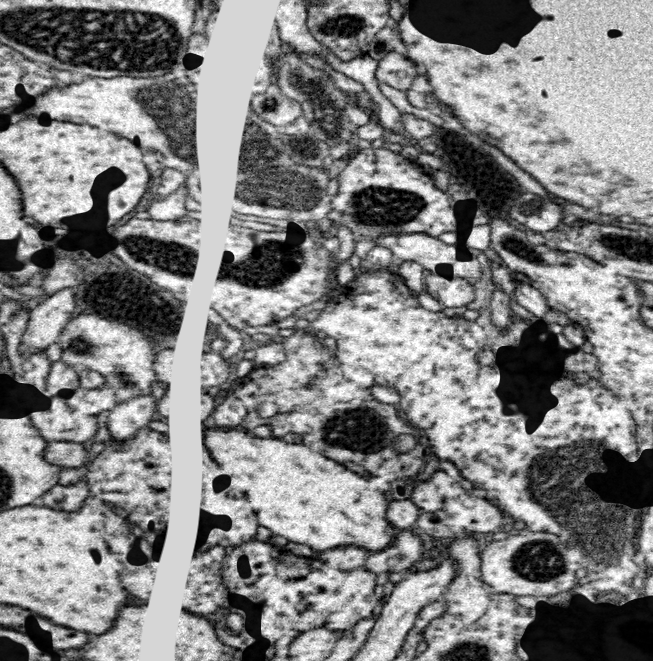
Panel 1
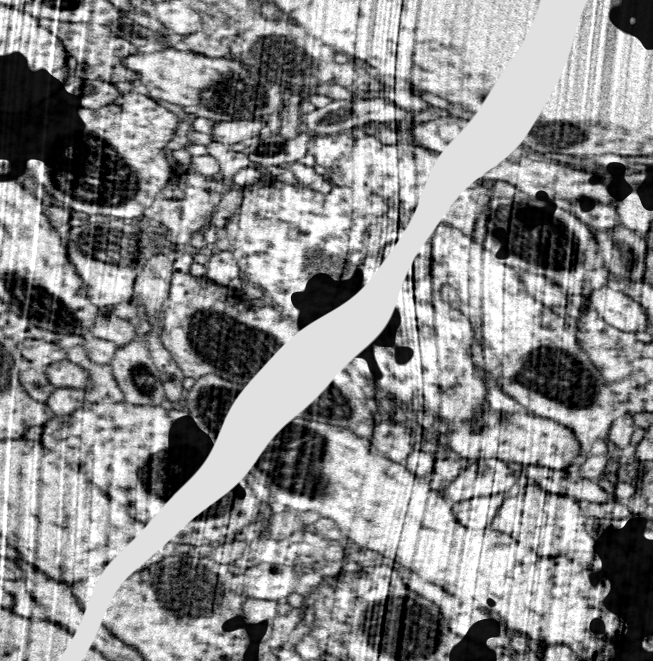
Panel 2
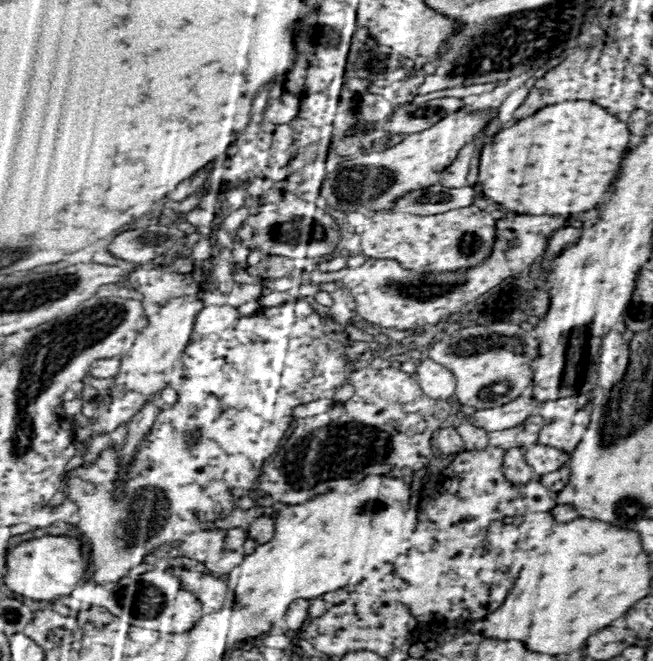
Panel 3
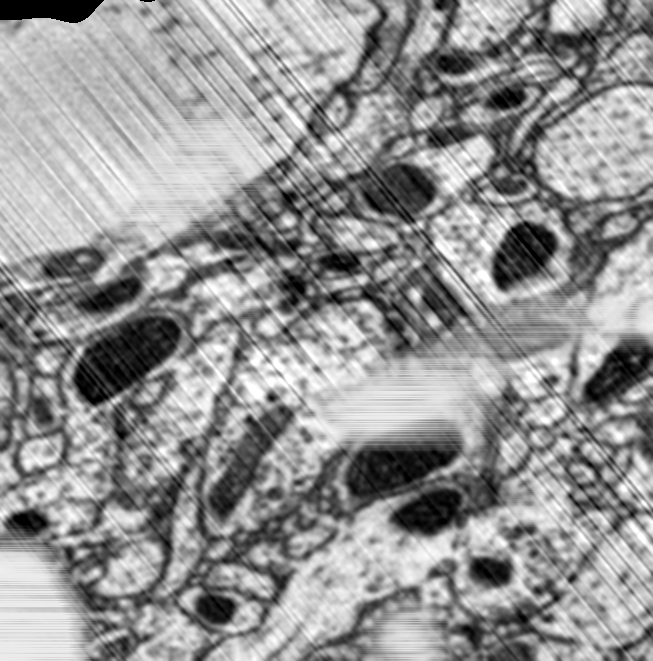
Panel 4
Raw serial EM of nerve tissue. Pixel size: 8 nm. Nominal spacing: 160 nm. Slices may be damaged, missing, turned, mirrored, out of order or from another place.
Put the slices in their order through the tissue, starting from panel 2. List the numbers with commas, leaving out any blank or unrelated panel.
2, 4, 3, 1

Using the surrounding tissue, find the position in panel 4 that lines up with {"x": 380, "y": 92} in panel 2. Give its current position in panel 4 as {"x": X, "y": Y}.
{"x": 226, "y": 232}

